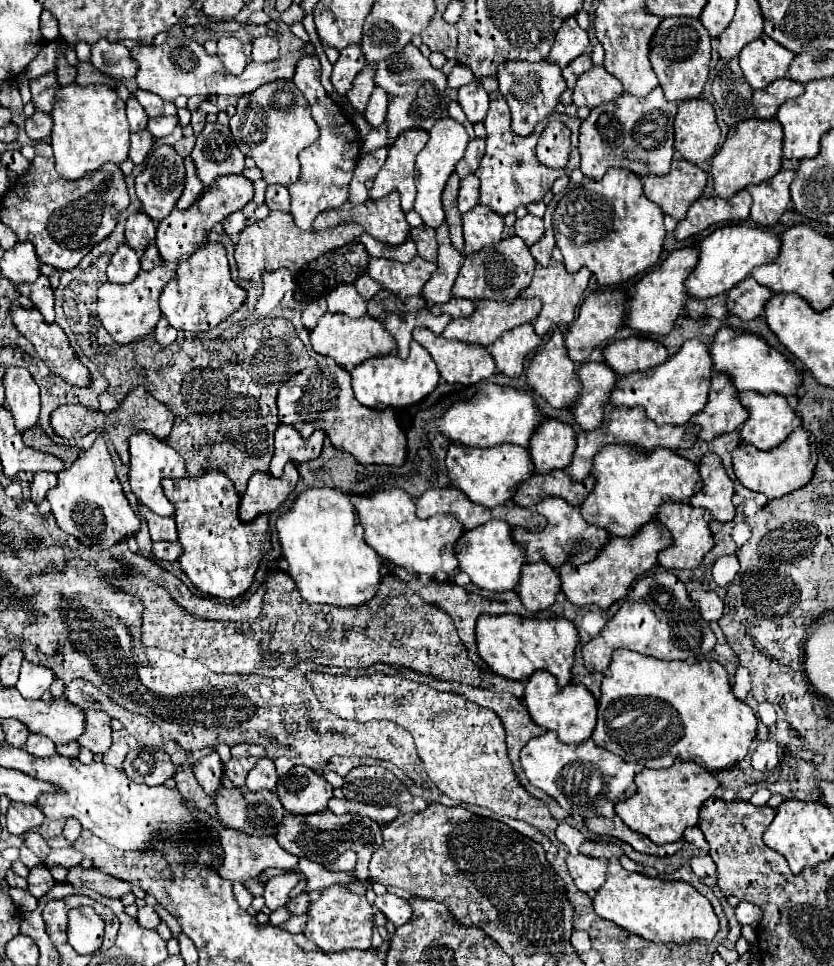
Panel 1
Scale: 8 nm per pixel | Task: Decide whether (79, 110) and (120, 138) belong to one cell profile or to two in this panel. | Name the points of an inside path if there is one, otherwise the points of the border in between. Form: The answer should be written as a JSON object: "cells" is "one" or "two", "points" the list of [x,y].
{"cells":"one","points":[[103,122]]}

